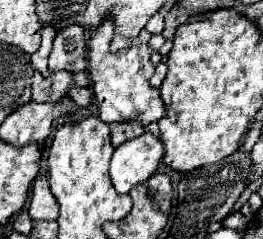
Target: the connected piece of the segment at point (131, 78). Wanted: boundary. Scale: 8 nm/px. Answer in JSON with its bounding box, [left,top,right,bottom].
[89,19,165,127]

